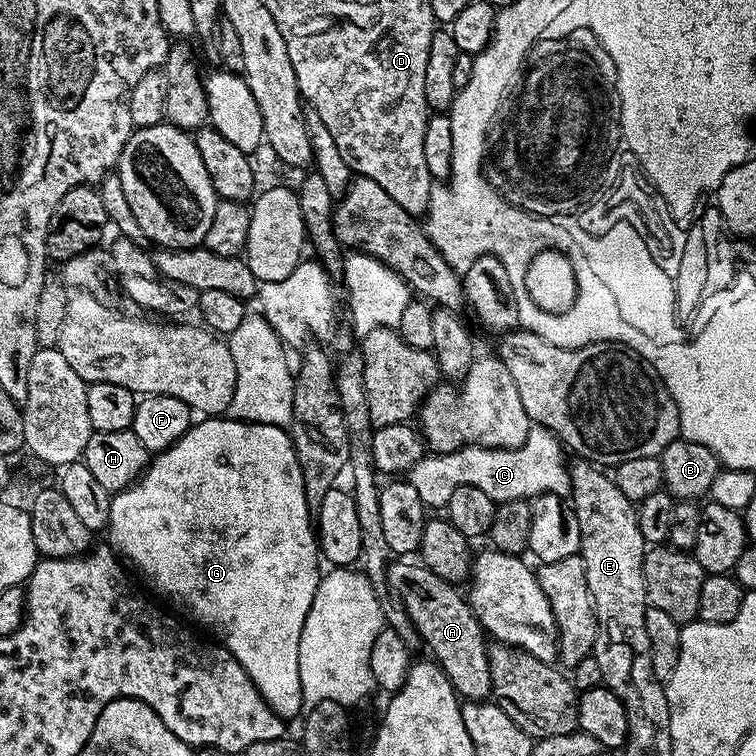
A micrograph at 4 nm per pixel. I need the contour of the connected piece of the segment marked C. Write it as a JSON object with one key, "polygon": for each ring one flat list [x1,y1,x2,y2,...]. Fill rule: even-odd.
{"polygon":[[529,427,526,442,517,448,481,448,469,444,456,452,425,454,406,473,408,483,418,490,418,498,429,509,447,509,450,494,458,486,478,486,492,500,528,500,546,494,567,497,572,491,572,474,569,461,564,461,566,449,549,428]]}

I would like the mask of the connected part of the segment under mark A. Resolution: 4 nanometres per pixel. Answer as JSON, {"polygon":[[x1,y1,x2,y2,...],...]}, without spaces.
{"polygon":[[408,562,389,563,389,586,401,596,409,618,416,626,419,639,424,644,428,643,428,648,432,651,429,652,431,659,435,660,440,669,448,675,457,696,465,701,488,700,492,696,488,661,490,644,461,589,448,580,438,578,438,574,434,574,419,562,404,563]]}

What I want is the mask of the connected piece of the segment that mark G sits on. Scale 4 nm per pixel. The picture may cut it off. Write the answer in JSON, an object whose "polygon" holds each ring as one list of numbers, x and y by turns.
{"polygon":[[204,418,201,421,201,424,200,421,193,423,192,427,188,429,188,433,182,438,178,438,178,442,174,442,174,446,159,453,144,469,136,483,113,495,106,536,113,540,111,543,114,545,115,551,129,565,132,563,152,583,153,590,158,595,165,596,177,608,175,611,181,617,189,616,193,620,193,622,191,621,193,625,201,624,205,628,205,630,203,629,205,633,213,632,213,634,208,634,223,644,226,650,230,650,230,654,234,654,234,658,238,658,242,670,246,670,246,674,250,674,254,686,258,686,266,703,280,715,281,720,291,722,296,715,299,717,306,708,304,679,300,677,298,670,298,646,302,638,302,626,306,622,306,614,310,614,310,606,314,602,316,587,320,585,322,575,322,567,320,568,322,557,318,551,314,517,309,514,306,506,306,490,302,482,300,463,292,445,291,435,283,428,268,424,248,423,233,418]]}

